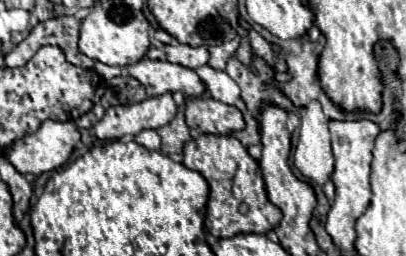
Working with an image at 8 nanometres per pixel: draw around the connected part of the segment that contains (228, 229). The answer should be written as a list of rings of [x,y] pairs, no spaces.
[[[201,135],[199,139],[191,139],[183,149],[183,165],[199,171],[209,187],[209,203],[205,227],[207,231],[221,237],[235,237],[239,233],[269,233],[281,221],[281,211],[267,199],[263,173],[259,163],[247,153],[241,141],[233,135]]]

